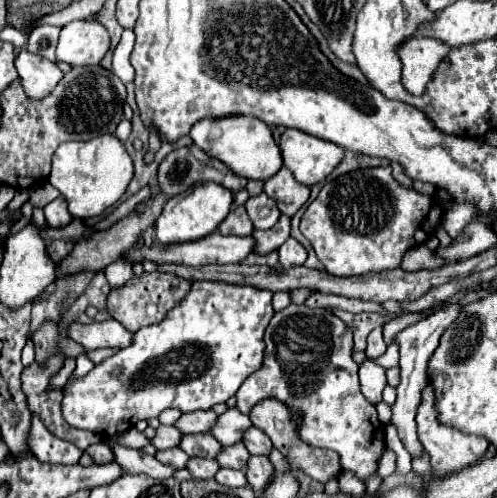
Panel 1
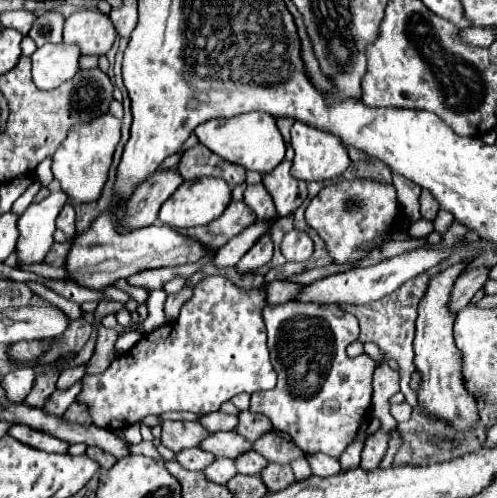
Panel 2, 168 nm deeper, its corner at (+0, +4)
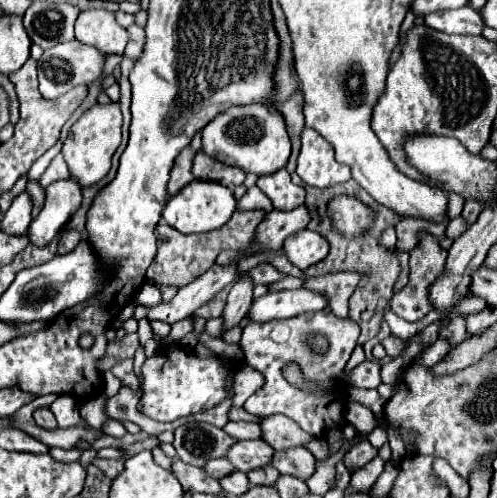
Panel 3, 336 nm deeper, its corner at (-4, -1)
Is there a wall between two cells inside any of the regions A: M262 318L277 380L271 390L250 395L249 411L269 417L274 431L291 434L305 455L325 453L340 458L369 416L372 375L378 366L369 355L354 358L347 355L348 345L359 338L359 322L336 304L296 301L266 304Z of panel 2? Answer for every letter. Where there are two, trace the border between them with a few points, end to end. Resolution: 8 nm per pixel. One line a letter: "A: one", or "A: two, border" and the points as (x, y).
A: one

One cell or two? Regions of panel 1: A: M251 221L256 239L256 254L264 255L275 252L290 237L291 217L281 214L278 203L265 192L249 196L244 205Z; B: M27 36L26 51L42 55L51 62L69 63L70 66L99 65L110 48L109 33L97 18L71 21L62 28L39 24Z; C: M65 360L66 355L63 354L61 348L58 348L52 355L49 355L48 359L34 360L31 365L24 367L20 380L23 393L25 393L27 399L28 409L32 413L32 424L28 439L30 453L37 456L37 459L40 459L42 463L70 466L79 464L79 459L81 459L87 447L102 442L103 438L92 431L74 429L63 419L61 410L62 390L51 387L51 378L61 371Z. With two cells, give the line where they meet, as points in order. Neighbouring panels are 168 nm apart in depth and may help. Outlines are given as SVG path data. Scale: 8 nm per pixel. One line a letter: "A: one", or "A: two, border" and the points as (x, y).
A: two, border (282, 214), (268, 229), (254, 230)
B: two, border (61, 28), (55, 48), (56, 61)
C: two, border (32, 415), (34, 414), (58, 438), (72, 442), (84, 451)

